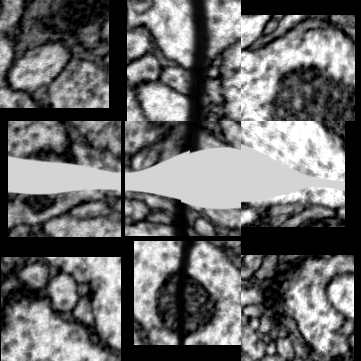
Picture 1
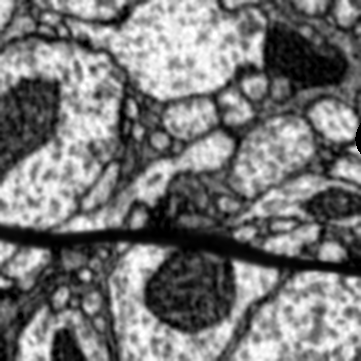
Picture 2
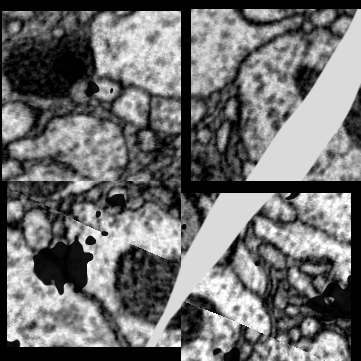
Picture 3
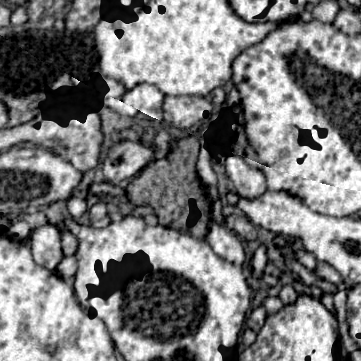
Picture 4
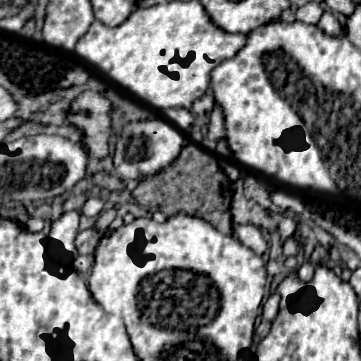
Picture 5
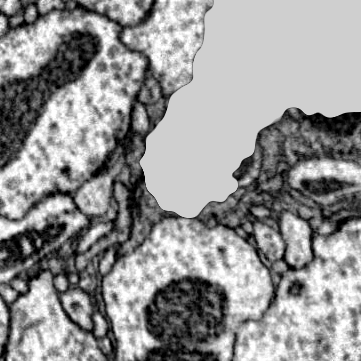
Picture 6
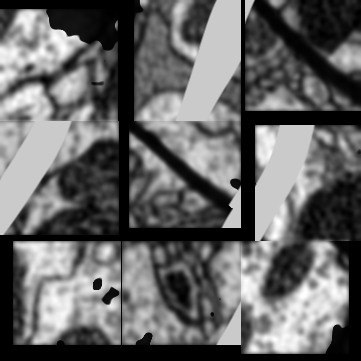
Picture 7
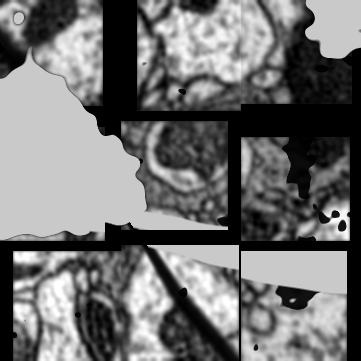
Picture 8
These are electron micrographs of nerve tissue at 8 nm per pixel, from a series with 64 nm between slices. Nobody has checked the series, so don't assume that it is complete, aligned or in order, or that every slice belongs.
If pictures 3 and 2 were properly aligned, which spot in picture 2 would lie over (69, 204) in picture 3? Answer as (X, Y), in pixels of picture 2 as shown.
(297, 231)

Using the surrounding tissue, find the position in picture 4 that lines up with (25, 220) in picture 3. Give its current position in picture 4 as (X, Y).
(31, 241)

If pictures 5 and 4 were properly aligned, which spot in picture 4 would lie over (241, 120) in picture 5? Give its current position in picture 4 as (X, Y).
(258, 111)

